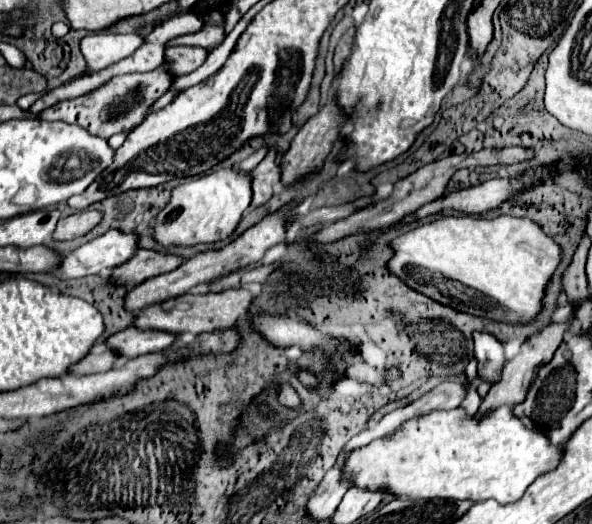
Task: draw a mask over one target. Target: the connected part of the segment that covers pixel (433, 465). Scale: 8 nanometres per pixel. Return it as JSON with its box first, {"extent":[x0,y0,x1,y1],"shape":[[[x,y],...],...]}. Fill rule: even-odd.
{"extent":[343,406,561,504],"shape":[[[499,406],[497,410],[489,410],[489,414],[483,414],[483,418],[477,420],[477,416],[467,416],[467,412],[463,408],[453,408],[453,410],[435,410],[431,414],[423,414],[423,416],[415,416],[407,422],[403,422],[393,434],[385,436],[385,438],[379,438],[379,440],[373,440],[369,446],[363,446],[363,448],[357,448],[353,452],[347,454],[347,460],[343,464],[343,482],[349,482],[353,488],[365,488],[365,490],[383,490],[385,494],[393,494],[395,498],[403,498],[403,496],[409,496],[409,498],[425,498],[425,500],[431,500],[431,498],[443,498],[443,500],[469,500],[469,502],[483,502],[483,500],[497,500],[499,504],[507,504],[507,502],[513,502],[517,498],[523,496],[525,488],[541,474],[553,470],[557,466],[557,462],[561,460],[561,446],[551,446],[547,436],[543,432],[533,432],[529,428],[525,428],[521,424],[521,420],[517,420],[511,412],[511,406]]]}

